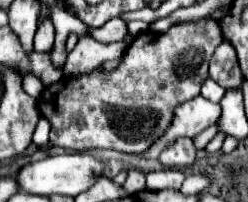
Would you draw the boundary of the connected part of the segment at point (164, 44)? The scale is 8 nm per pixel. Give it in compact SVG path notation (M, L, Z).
M199 20L171 26L165 34L155 34L149 30L133 40L133 44L125 50L121 66L115 72L101 74L99 70L93 70L85 76L65 76L61 82L49 86L37 102L41 116L51 122L51 144L75 152L85 152L93 148L113 148L119 152L135 154L145 152L155 140L159 140L167 132L175 108L199 96L201 84L209 76L209 60L221 40L223 38L217 20Z

